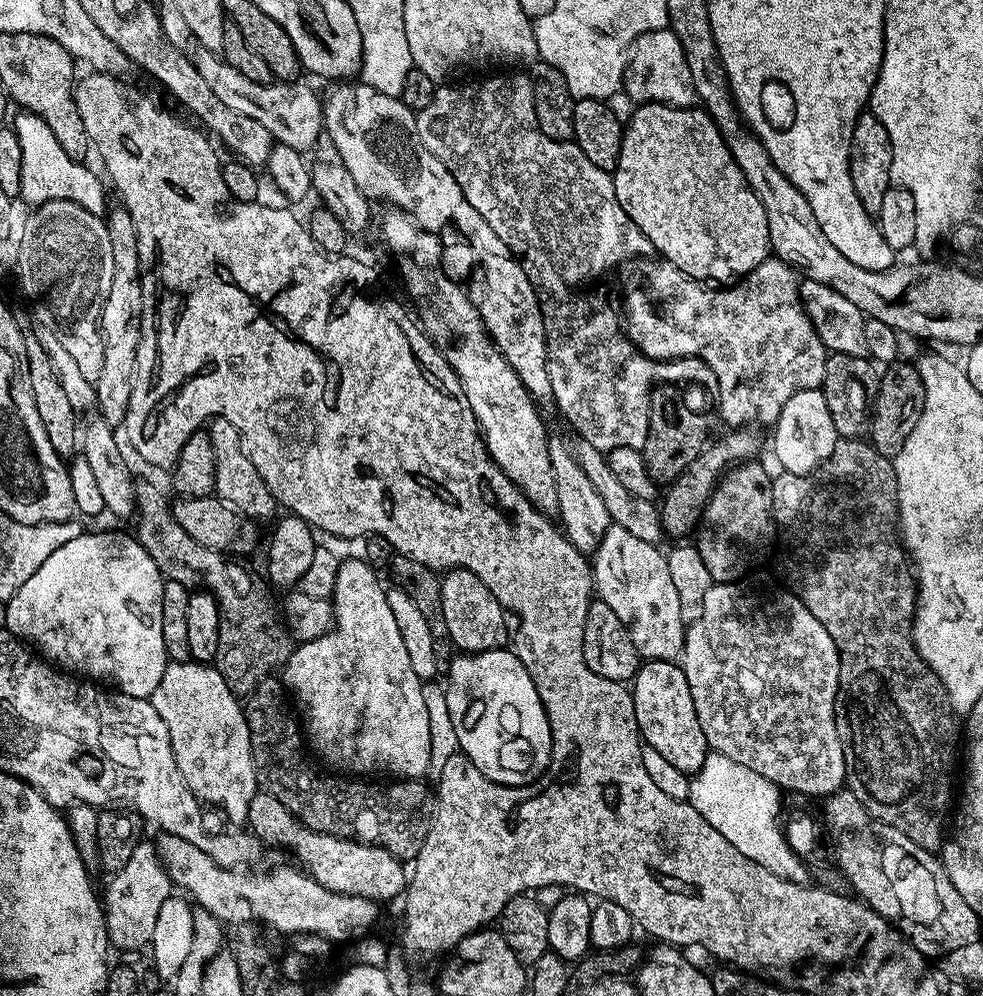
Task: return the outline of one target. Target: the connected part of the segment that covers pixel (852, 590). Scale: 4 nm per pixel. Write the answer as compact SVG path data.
M837 439L834 450L830 454L830 458L826 458L819 464L813 472L808 472L804 476L802 474L794 474L793 472L781 471L772 482L772 519L775 527L778 529L778 544L784 547L784 576L788 579L787 587L795 592L796 597L806 606L806 610L810 610L810 614L814 614L814 618L818 618L818 622L822 622L822 626L826 626L826 634L830 634L830 638L834 638L834 646L840 655L840 681L838 682L838 694L836 695L836 725L838 726L838 738L842 742L842 754L846 762L846 781L847 791L854 794L854 798L858 798L858 802L862 802L864 809L869 812L874 820L880 820L884 824L894 826L894 830L902 830L902 834L906 834L906 838L910 838L910 842L914 842L918 846L922 846L926 851L935 853L937 849L943 845L946 839L946 831L944 832L944 819L948 816L948 803L952 800L952 771L956 768L956 743L959 742L960 736L962 740L962 728L956 725L958 720L957 713L952 710L952 703L948 701L946 690L942 686L942 682L938 678L938 674L934 674L934 670L930 670L930 666L923 658L916 653L915 646L912 645L912 629L910 622L916 613L916 582L913 573L910 571L910 561L907 552L902 547L900 533L900 511L898 510L898 482L896 475L892 469L892 460L882 455L875 446L867 439L863 440L845 440Z

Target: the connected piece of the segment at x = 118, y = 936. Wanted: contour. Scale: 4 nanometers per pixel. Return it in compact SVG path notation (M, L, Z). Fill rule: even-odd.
M142 842L134 846L134 854L130 854L130 862L122 866L122 870L111 873L108 889L102 892L104 921L108 927L108 942L113 949L121 948L124 952L136 952L139 948L147 949L154 938L154 925L158 922L158 912L169 896L173 895L174 885L164 865L160 863L160 855L156 852L155 843Z

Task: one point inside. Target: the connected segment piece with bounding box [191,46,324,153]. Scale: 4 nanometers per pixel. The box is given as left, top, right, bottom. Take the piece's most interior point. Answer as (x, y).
(293, 115)

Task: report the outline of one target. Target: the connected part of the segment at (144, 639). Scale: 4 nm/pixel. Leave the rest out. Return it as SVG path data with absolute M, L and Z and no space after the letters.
M84 530L78 538L70 538L66 546L58 546L6 601L6 618L13 629L20 628L19 635L53 665L75 670L89 681L103 682L117 692L146 700L158 690L158 682L162 682L162 674L166 674L170 663L166 642L162 642L164 580L140 541L128 536Z

